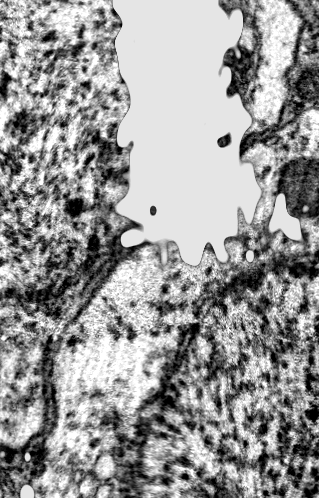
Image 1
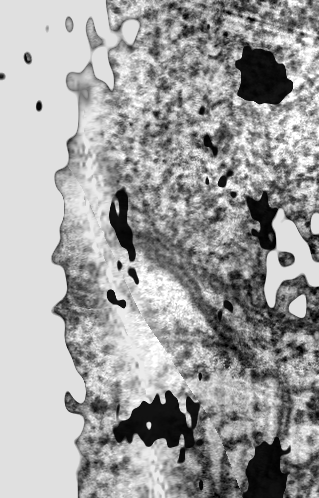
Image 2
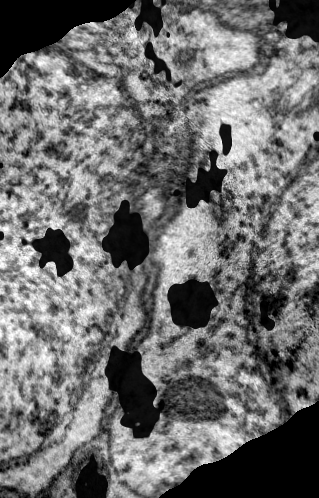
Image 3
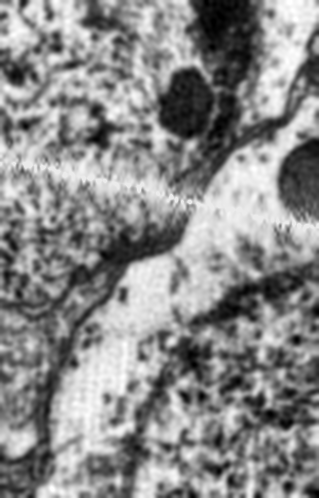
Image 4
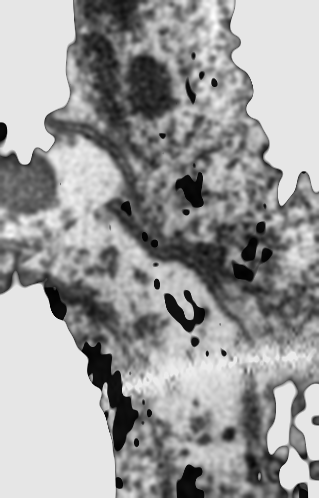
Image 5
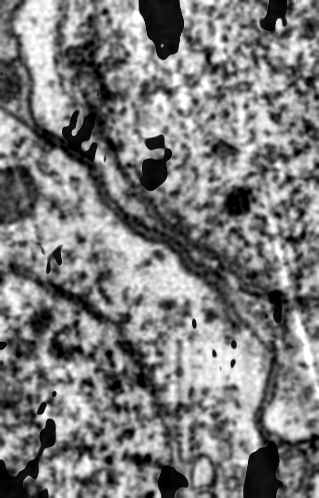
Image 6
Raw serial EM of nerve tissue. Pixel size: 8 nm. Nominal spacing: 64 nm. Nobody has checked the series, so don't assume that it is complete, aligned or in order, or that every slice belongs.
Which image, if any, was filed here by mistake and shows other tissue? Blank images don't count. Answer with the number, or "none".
none

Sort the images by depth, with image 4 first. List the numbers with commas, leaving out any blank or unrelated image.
4, 5, 1, 6, 3, 2

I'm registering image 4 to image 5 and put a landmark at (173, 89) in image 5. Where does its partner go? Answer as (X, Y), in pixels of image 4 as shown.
(165, 103)

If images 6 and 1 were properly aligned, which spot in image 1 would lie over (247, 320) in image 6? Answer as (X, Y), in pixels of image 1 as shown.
(75, 315)

